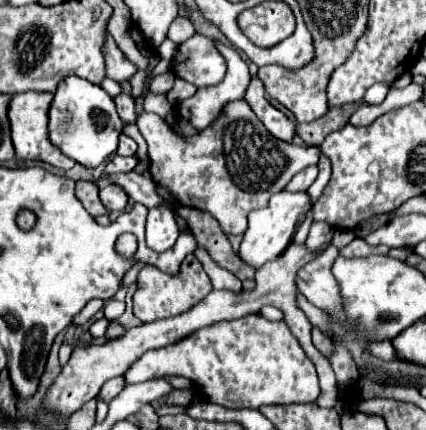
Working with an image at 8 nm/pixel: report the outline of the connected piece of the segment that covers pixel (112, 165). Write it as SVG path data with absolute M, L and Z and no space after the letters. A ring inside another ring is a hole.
M113 155L113 157L107 161L105 171L107 171L107 173L133 171L133 167L135 167L135 165L137 165L137 159L135 159L135 157L121 157L121 155Z

